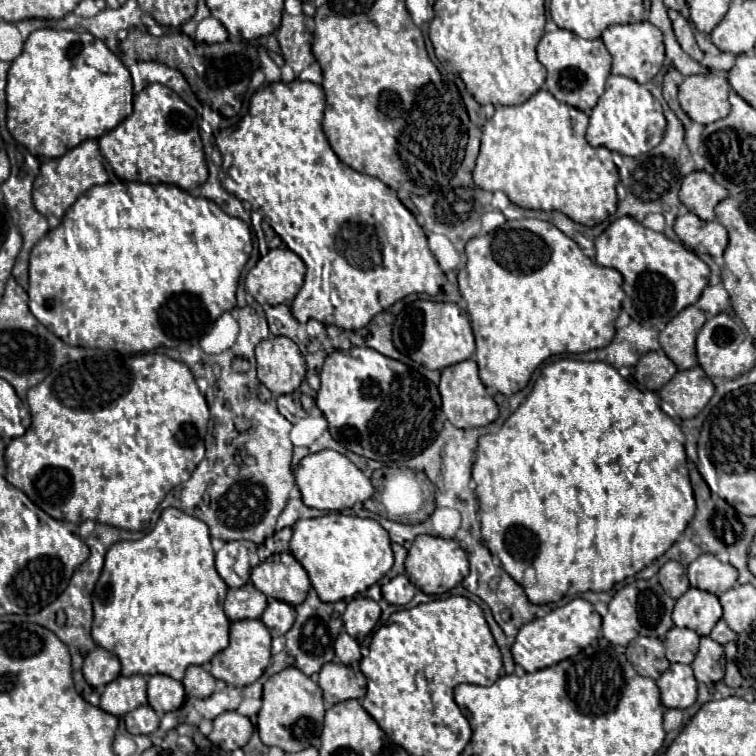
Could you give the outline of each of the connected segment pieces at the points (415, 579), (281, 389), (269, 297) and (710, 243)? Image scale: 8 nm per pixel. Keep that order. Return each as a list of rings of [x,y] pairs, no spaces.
[[[419,536],[409,548],[405,570],[407,570],[409,580],[417,588],[421,588],[425,594],[439,596],[455,588],[469,574],[469,562],[467,562],[465,550],[459,546],[457,540],[447,540],[447,538],[437,538],[437,536]]]
[[[267,338],[255,348],[255,356],[257,376],[275,396],[299,390],[307,366],[299,346],[291,338]]]
[[[289,248],[269,250],[245,278],[247,292],[259,304],[291,302],[305,280],[303,260]]]
[[[691,212],[677,216],[673,228],[681,242],[695,254],[709,254],[713,258],[721,258],[729,242],[723,224],[719,224],[717,220],[705,222]]]

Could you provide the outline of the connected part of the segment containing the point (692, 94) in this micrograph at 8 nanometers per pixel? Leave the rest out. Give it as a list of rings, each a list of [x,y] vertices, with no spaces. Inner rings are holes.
[[[711,68],[707,74],[693,74],[679,86],[679,102],[687,116],[697,124],[711,124],[729,114],[727,72]]]

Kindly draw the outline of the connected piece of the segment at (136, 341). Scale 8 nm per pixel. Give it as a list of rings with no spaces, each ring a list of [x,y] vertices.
[[[107,182],[103,186],[93,186],[87,190],[79,200],[65,212],[61,224],[55,230],[49,230],[45,238],[41,238],[29,258],[29,308],[33,316],[47,326],[55,336],[59,336],[69,346],[83,346],[83,348],[99,348],[99,350],[115,350],[122,355],[149,352],[159,346],[163,348],[181,348],[197,346],[199,340],[211,330],[215,320],[223,314],[233,310],[235,306],[235,292],[239,284],[239,276],[243,266],[249,260],[249,252],[253,248],[251,242],[251,228],[241,220],[225,214],[215,202],[207,198],[195,198],[189,192],[171,186],[171,184],[143,184],[143,182]]]

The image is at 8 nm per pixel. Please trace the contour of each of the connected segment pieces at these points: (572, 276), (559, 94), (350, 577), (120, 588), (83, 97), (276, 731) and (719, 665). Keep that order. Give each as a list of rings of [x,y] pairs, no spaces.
[[[511,220],[511,230],[509,228],[499,228],[495,232],[489,232],[485,236],[477,236],[473,240],[467,242],[465,246],[465,252],[467,252],[467,264],[463,270],[459,270],[459,290],[461,290],[461,296],[465,298],[467,302],[467,312],[471,316],[471,326],[473,326],[473,334],[475,334],[475,342],[477,342],[477,352],[475,352],[475,362],[479,366],[479,376],[483,380],[483,384],[487,388],[493,388],[505,396],[511,396],[519,390],[523,390],[531,378],[531,374],[535,372],[535,368],[545,362],[549,356],[555,356],[555,354],[579,354],[579,352],[589,352],[589,350],[597,350],[597,348],[603,348],[607,346],[607,342],[611,342],[611,338],[615,336],[615,320],[621,312],[621,302],[625,298],[623,294],[623,276],[615,270],[615,268],[603,268],[603,266],[597,266],[595,262],[591,262],[583,252],[581,248],[569,238],[565,236],[559,228],[555,228],[553,224],[549,222],[543,222],[543,220]]]
[[[555,30],[545,34],[537,46],[539,62],[547,68],[547,88],[549,92],[569,106],[575,106],[583,112],[591,112],[603,94],[605,80],[611,74],[611,54],[607,52],[603,40],[585,40],[569,30]]]
[[[341,512],[295,522],[291,554],[307,570],[309,580],[323,602],[337,602],[365,592],[393,566],[393,550],[387,530],[383,530],[383,526],[371,518],[345,516]]]
[[[177,508],[163,510],[153,532],[141,540],[117,542],[105,556],[103,572],[93,592],[93,640],[119,656],[121,674],[167,674],[175,680],[185,676],[191,664],[205,664],[229,646],[229,618],[223,612],[227,584],[215,570],[215,552],[207,524]]]
[[[35,30],[27,42],[25,42],[25,48],[21,52],[21,56],[11,64],[11,70],[9,70],[9,78],[7,78],[7,128],[11,132],[11,136],[15,138],[15,141],[24,146],[29,153],[33,156],[45,156],[45,158],[59,158],[63,156],[67,150],[75,148],[77,144],[81,144],[83,140],[97,140],[101,138],[105,132],[113,130],[119,122],[123,122],[123,118],[127,118],[131,114],[131,106],[133,106],[134,98],[133,84],[131,84],[131,74],[129,70],[123,66],[123,62],[99,40],[95,38],[93,34],[89,32],[77,32],[77,30]]]
[[[289,666],[265,682],[257,730],[263,744],[279,746],[285,752],[299,752],[309,746],[319,746],[323,714],[325,706],[319,684],[313,678],[305,676],[301,670],[297,670],[295,666]]]
[[[703,636],[697,658],[693,660],[691,666],[693,666],[697,682],[711,684],[711,682],[723,680],[723,676],[725,676],[723,646],[717,644],[715,640],[711,640],[709,636]]]

